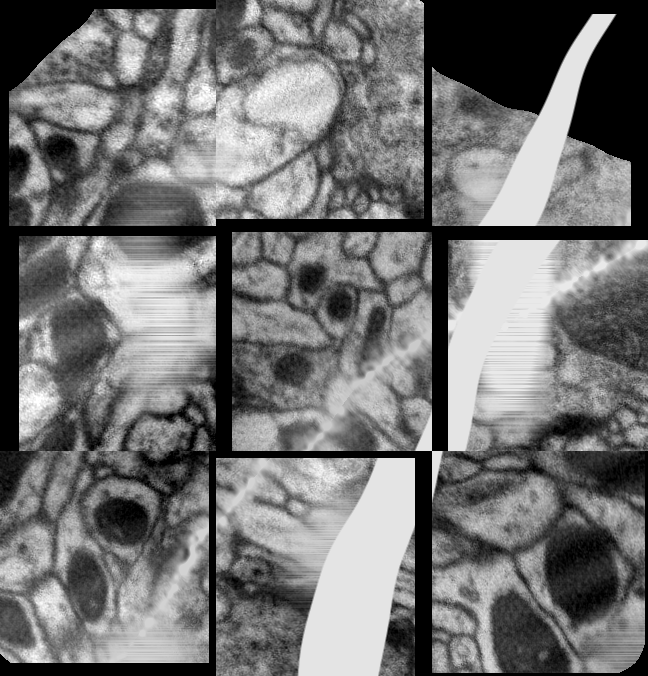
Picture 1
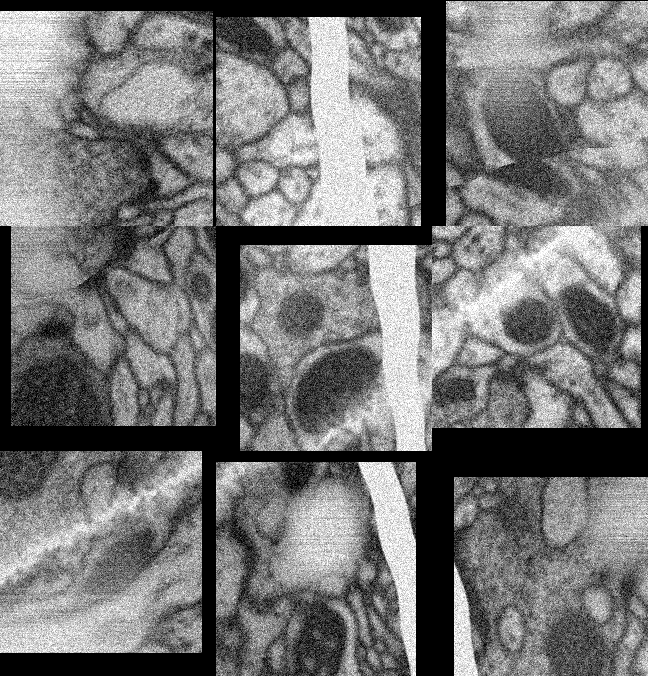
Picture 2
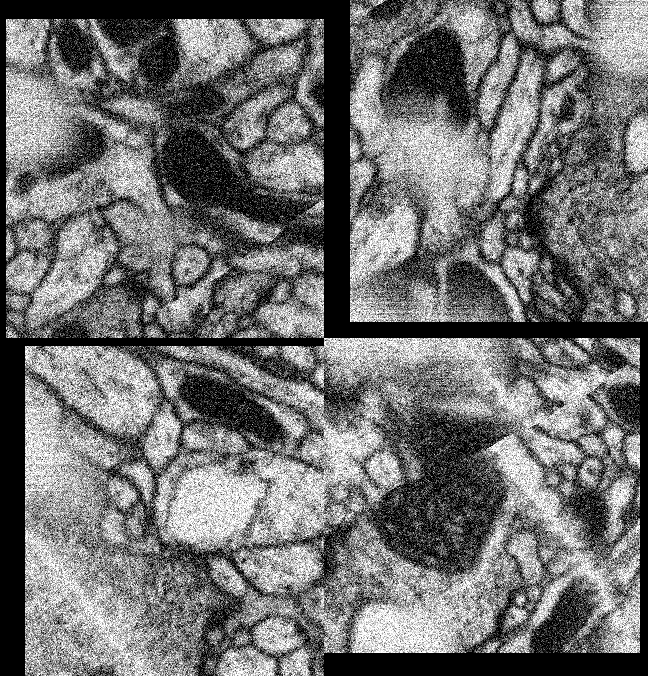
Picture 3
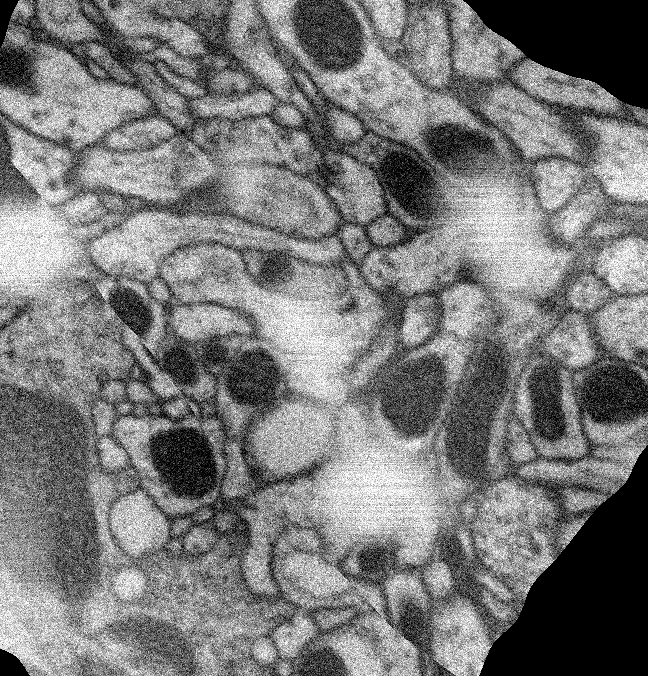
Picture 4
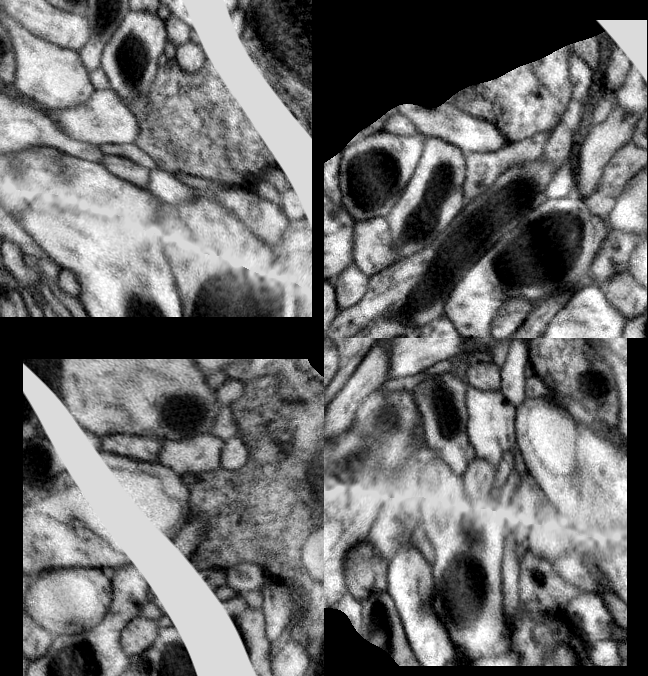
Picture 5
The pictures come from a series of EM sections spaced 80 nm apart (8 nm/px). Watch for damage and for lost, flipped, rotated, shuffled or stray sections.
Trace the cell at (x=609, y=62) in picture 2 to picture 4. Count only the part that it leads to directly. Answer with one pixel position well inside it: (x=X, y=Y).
(x=557, y=180)

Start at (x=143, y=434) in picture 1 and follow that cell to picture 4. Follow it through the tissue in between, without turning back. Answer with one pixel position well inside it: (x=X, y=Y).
(x=356, y=191)

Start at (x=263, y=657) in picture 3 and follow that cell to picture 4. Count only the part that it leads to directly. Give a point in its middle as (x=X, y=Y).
(x=182, y=464)

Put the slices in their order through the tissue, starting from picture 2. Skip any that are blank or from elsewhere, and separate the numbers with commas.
2, 3, 1, 5, 4

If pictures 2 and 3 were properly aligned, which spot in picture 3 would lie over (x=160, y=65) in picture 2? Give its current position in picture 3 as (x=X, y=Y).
(x=200, y=467)

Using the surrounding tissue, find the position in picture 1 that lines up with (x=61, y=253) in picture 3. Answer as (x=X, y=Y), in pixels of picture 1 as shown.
(x=237, y=293)

